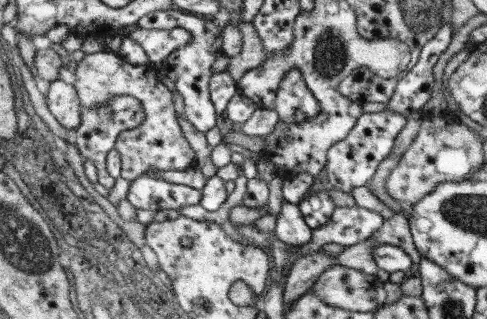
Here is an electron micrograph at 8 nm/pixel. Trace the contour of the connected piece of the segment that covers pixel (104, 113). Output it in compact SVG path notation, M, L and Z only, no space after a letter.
M115 95L106 105L94 105L94 108L82 109L80 125L72 132L72 141L77 146L79 154L84 159L94 162L97 169L98 182L106 189L112 190L115 180L106 167L107 155L114 149L114 142L121 131L137 128L144 121L144 109L142 103L131 95Z

